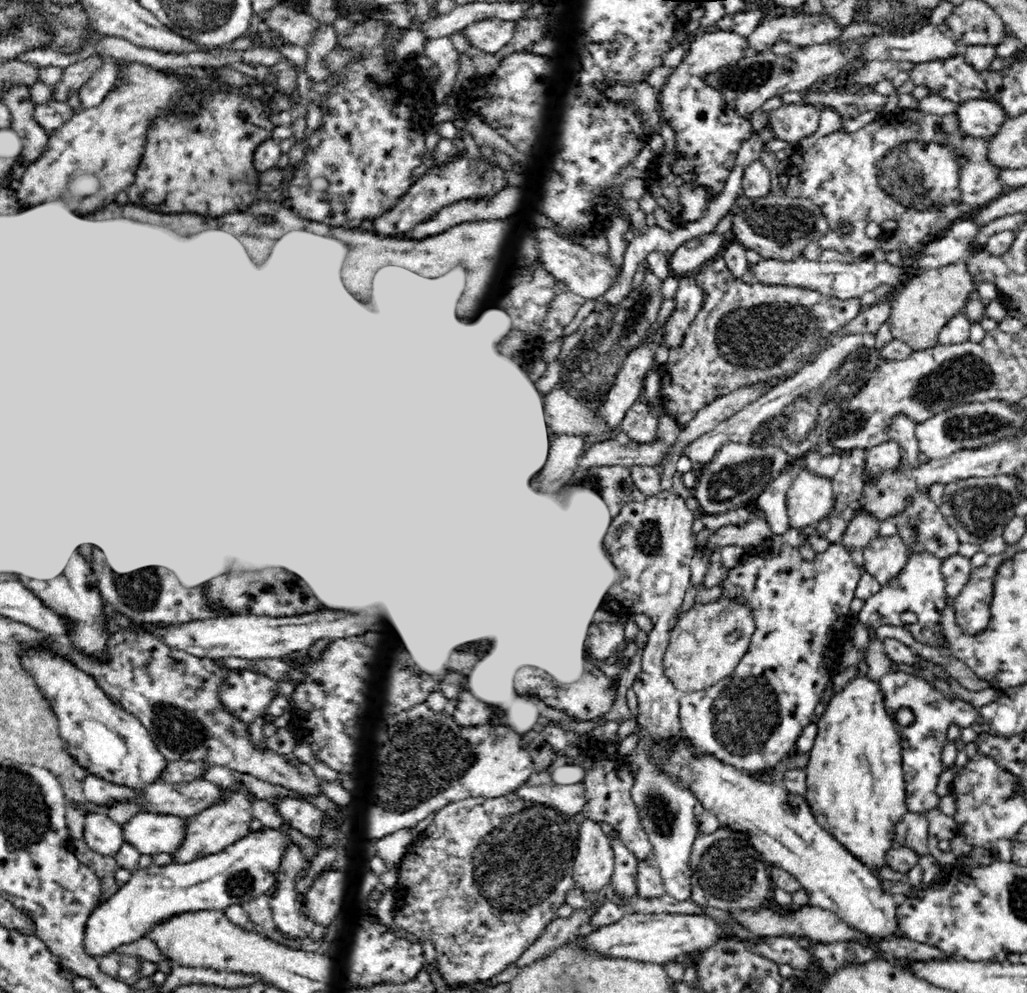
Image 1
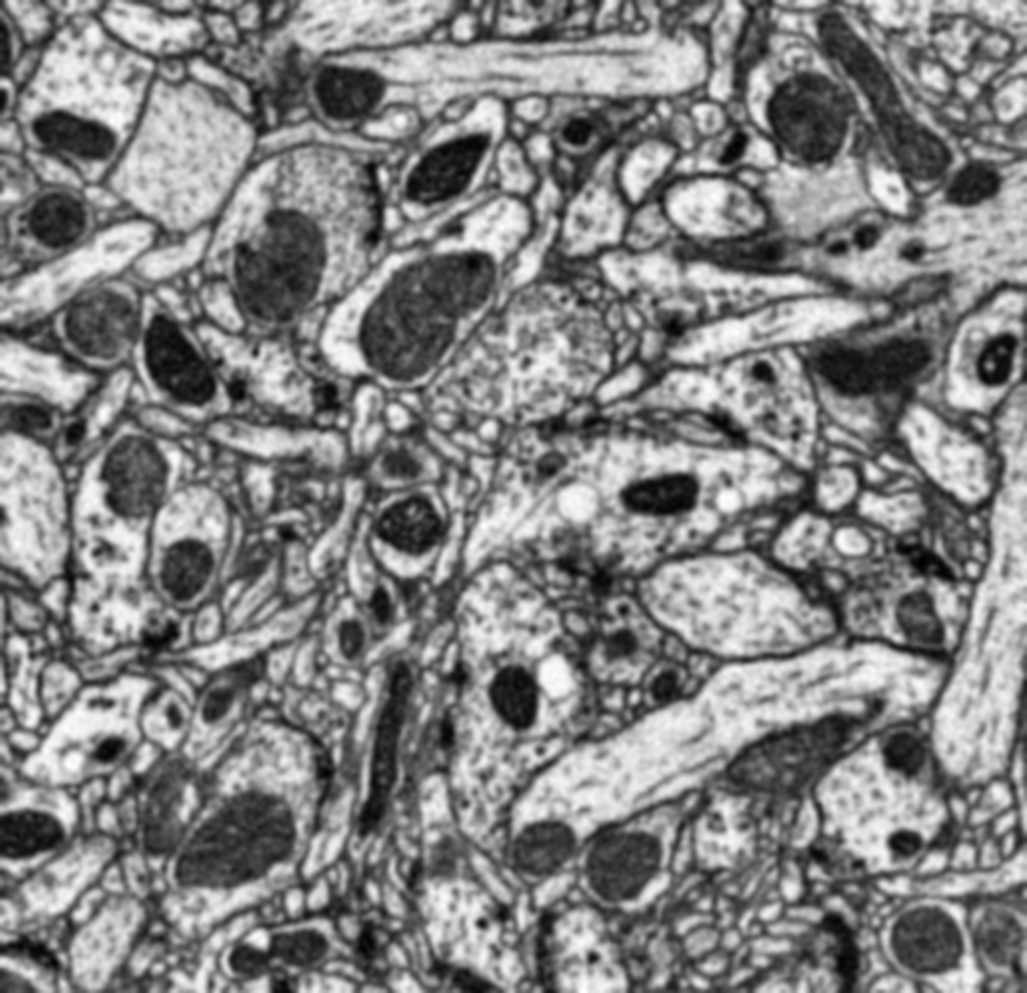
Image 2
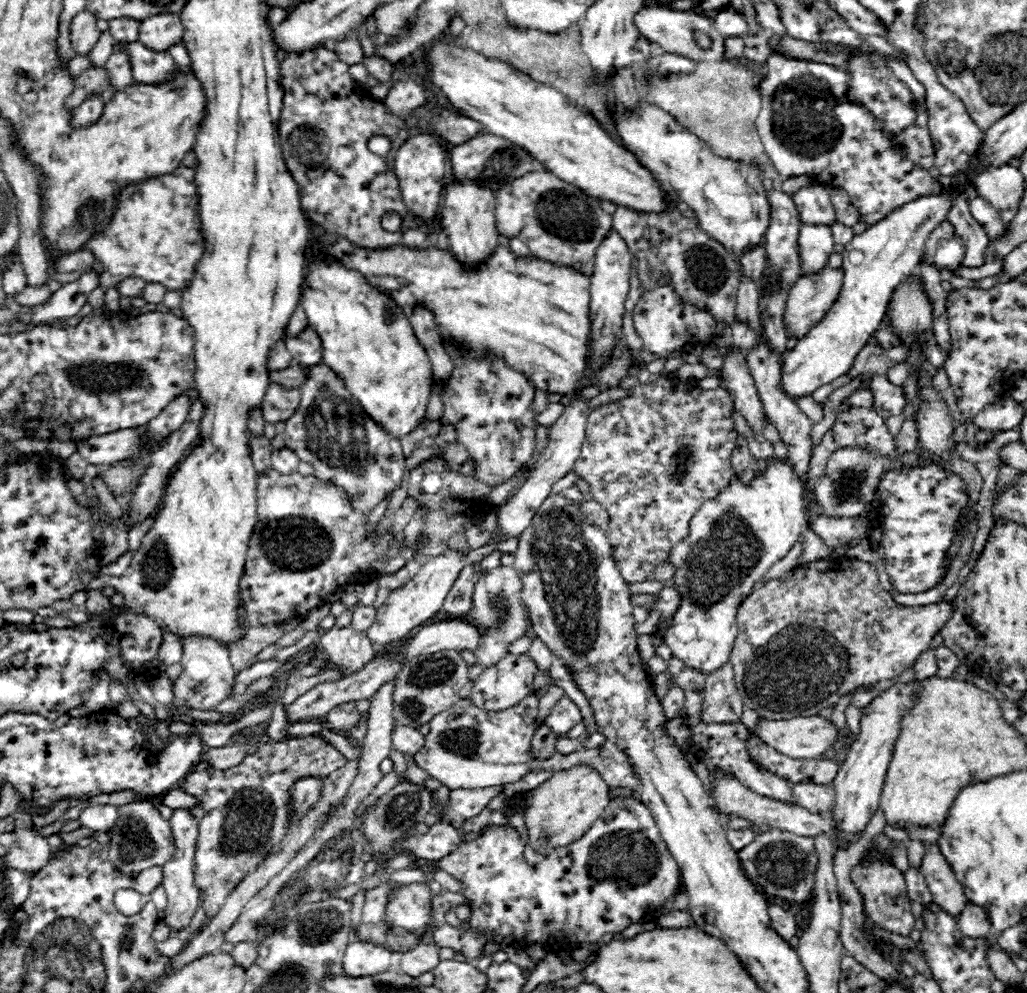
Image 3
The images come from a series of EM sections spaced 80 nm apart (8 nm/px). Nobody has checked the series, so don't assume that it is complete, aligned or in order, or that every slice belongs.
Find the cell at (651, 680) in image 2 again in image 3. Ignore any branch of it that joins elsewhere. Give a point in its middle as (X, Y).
(280, 404)

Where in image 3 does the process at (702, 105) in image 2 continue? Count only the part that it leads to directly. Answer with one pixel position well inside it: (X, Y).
(815, 206)

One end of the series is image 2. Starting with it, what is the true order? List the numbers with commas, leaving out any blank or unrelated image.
2, 1, 3

